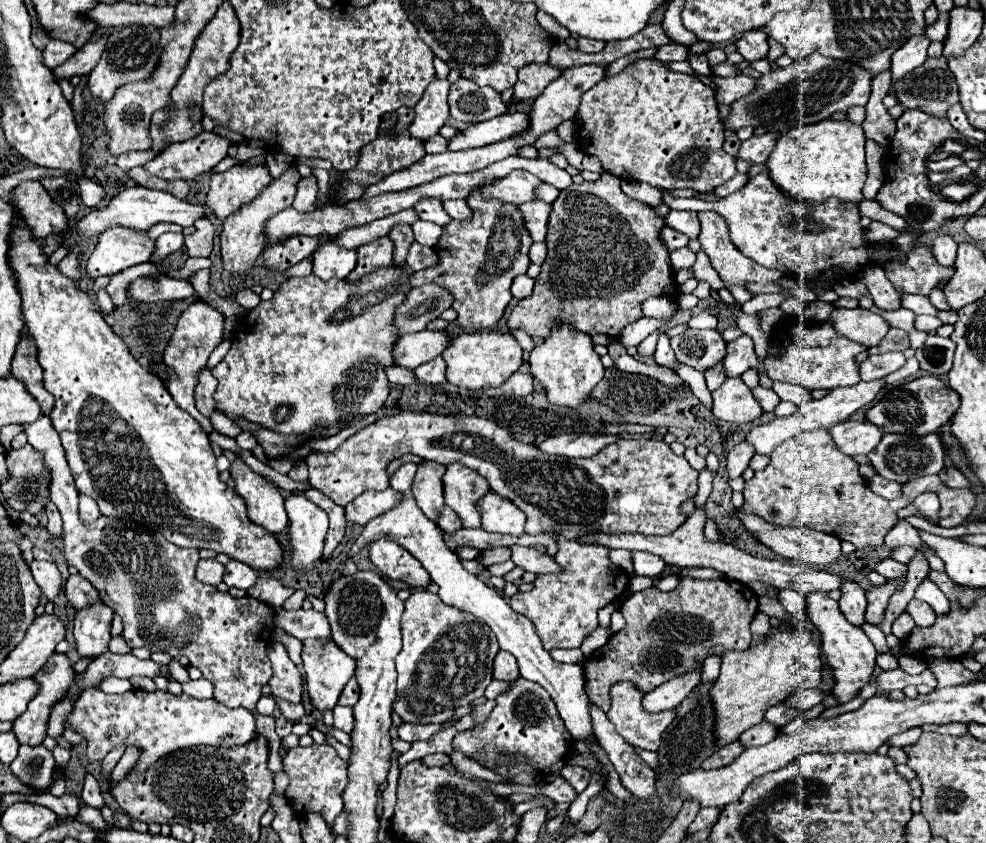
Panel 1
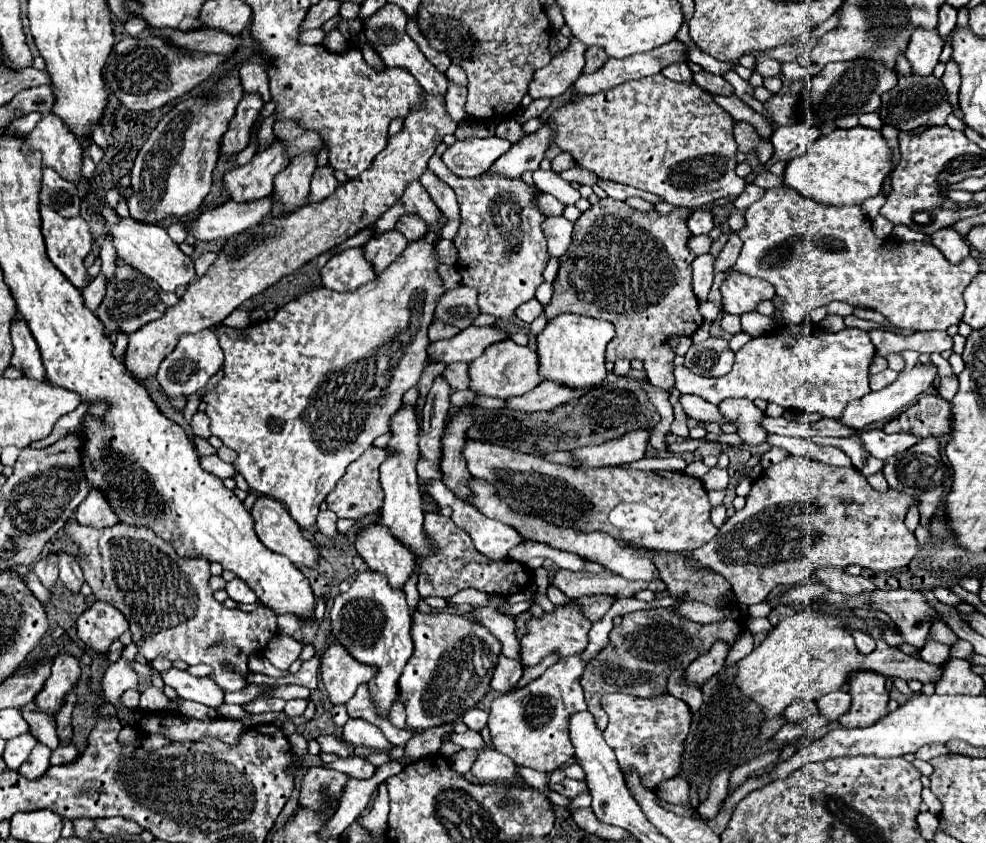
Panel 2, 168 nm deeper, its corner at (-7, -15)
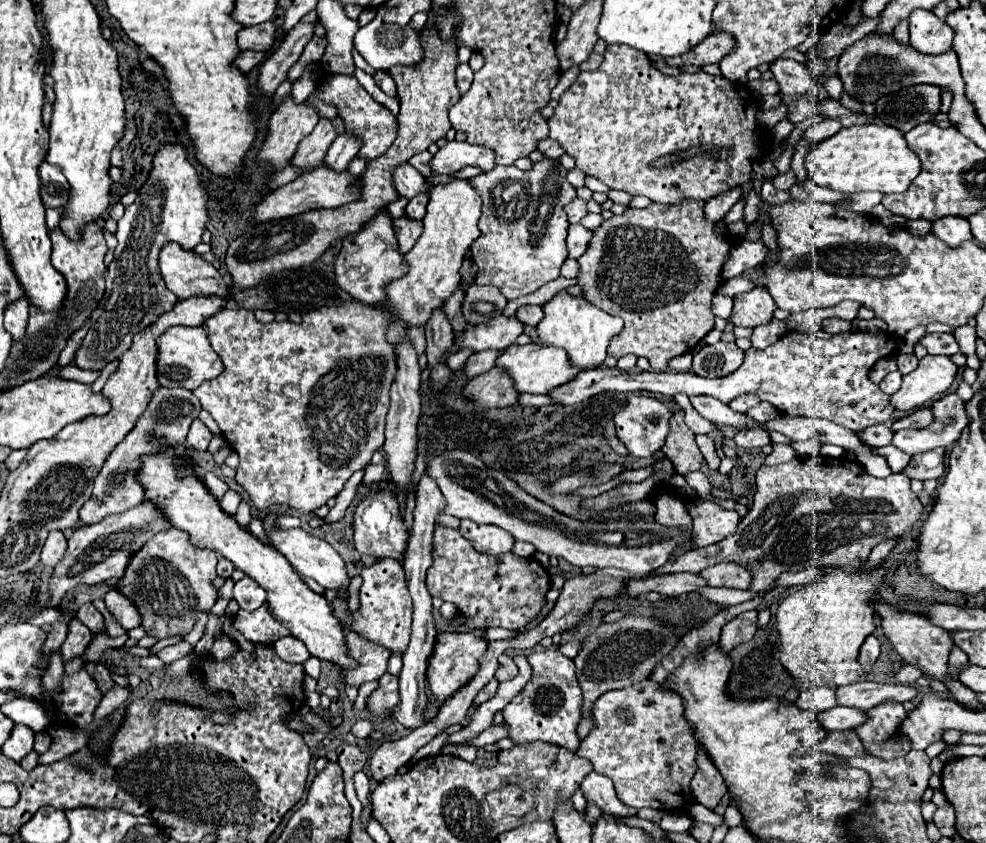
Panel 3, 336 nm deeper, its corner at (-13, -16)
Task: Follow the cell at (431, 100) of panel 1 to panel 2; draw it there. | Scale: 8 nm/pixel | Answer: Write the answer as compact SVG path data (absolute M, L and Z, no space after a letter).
M386 3L382 9L378 9L372 17L368 17L364 21L364 33L370 39L374 51L382 57L384 63L392 65L400 65L400 67L408 67L408 71L412 71L412 75L416 75L416 79L420 79L420 85L424 87L424 91L428 95L436 95L436 97L446 97L448 93L448 79L446 75L438 73L434 69L434 65L422 55L422 51L418 49L418 45L410 39L410 35L406 33L406 13L396 7Z

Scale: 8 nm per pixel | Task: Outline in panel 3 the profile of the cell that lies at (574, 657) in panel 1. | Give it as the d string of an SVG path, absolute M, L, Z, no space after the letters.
M556 648L530 652L526 660L532 668L532 678L504 708L504 722L510 728L510 738L514 744L530 744L542 740L576 752L580 744L580 738L576 736L576 724L582 706L582 690L574 680L574 662L560 654Z

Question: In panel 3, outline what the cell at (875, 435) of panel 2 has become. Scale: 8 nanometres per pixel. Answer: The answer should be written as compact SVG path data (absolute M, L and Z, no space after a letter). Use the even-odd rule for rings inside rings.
M948 394L932 404L934 422L918 430L900 430L894 434L892 444L908 454L926 452L938 446L954 444L962 430L968 426L966 404L958 394ZM938 412L938 414L936 414Z

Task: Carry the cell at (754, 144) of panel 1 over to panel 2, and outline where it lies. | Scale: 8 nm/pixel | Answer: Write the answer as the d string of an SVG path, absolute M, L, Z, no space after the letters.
M786 125L786 127L776 127L772 135L772 159L788 163L796 155L802 155L816 139L820 137L820 129L816 125Z

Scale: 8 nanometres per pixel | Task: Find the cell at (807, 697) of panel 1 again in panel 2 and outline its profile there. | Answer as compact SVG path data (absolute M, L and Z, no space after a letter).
M836 691L832 695L824 695L818 701L818 711L822 717L826 719L838 719L844 711L848 711L850 707L850 695L846 691Z

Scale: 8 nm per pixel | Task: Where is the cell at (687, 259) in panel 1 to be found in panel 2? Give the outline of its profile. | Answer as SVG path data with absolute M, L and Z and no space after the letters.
M700 255L692 261L692 285L694 285L694 295L698 297L700 303L706 301L706 295L712 285L712 267L714 267L714 257L712 255Z

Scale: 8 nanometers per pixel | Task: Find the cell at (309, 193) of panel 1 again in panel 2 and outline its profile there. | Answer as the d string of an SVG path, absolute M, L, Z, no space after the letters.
M330 167L324 169L316 169L314 177L312 177L312 187L310 187L310 197L308 203L320 203L322 199L330 197L334 193L334 189L338 187L338 181L334 179L334 171Z

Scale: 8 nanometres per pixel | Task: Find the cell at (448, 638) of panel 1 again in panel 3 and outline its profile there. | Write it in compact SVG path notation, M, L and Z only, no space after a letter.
M444 632L438 636L438 644L434 646L434 654L430 656L428 664L428 684L434 694L434 698L442 704L446 702L460 686L464 686L476 672L478 672L478 660L486 652L486 640L474 636L474 634L458 634L458 632Z

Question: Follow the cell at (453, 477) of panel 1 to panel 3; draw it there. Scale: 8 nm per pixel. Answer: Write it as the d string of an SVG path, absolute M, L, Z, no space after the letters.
M496 366L480 376L474 376L466 384L464 394L484 408L512 406L518 402L518 390L514 388L510 374L504 368L496 368Z

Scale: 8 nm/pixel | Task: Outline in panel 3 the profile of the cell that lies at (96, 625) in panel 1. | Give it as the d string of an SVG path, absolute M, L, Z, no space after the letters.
M110 590L104 598L108 610L116 616L116 620L126 628L126 630L132 630L136 626L140 626L142 622L142 616L138 612L138 608L132 604L132 600L128 596L124 596L122 592L118 590Z

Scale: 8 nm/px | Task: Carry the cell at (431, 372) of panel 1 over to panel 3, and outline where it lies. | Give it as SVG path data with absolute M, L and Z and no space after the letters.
M480 350L480 352L472 354L466 362L466 376L474 378L474 376L490 370L496 364L498 356L502 356L502 352L504 350Z

